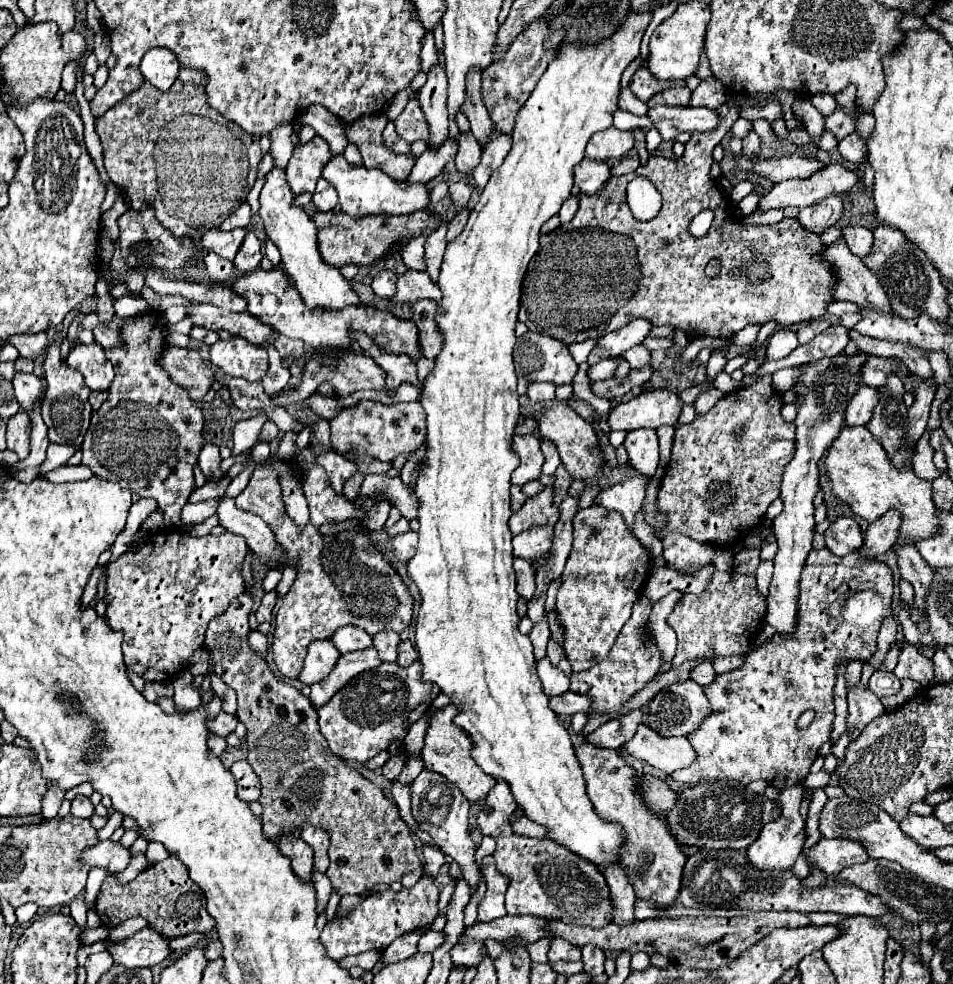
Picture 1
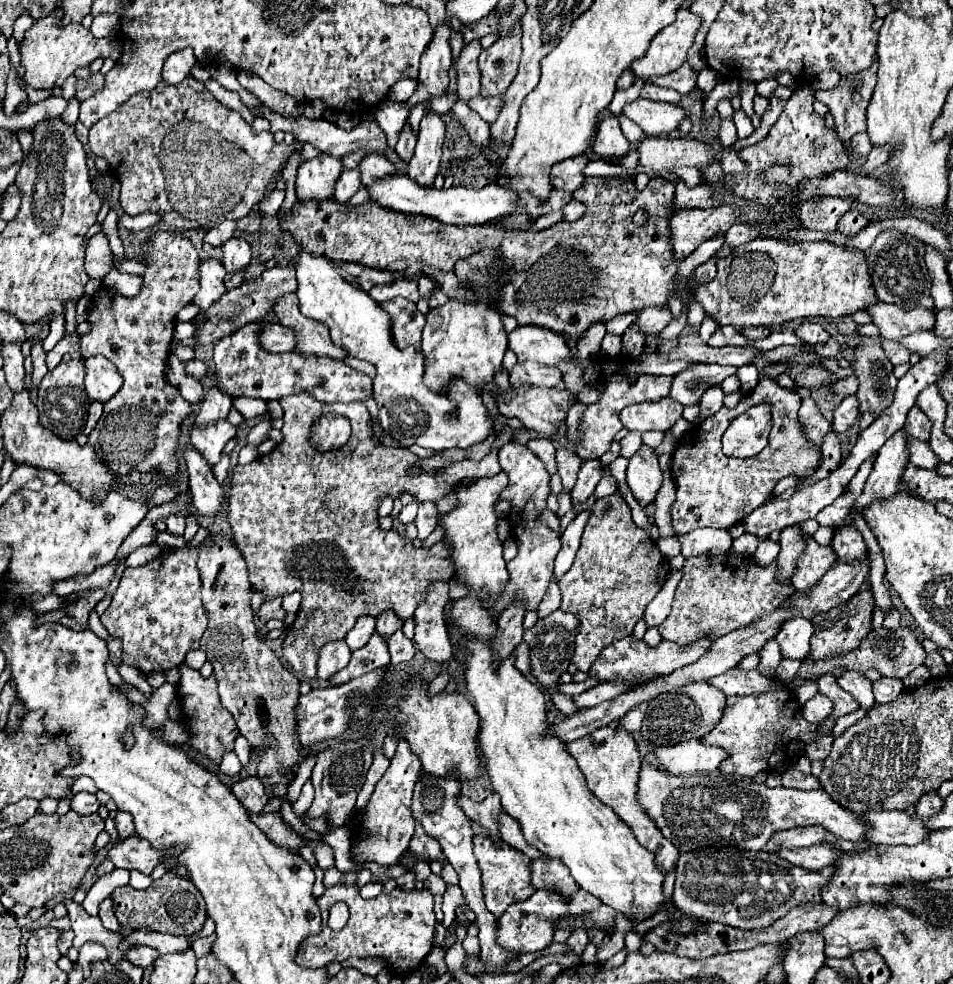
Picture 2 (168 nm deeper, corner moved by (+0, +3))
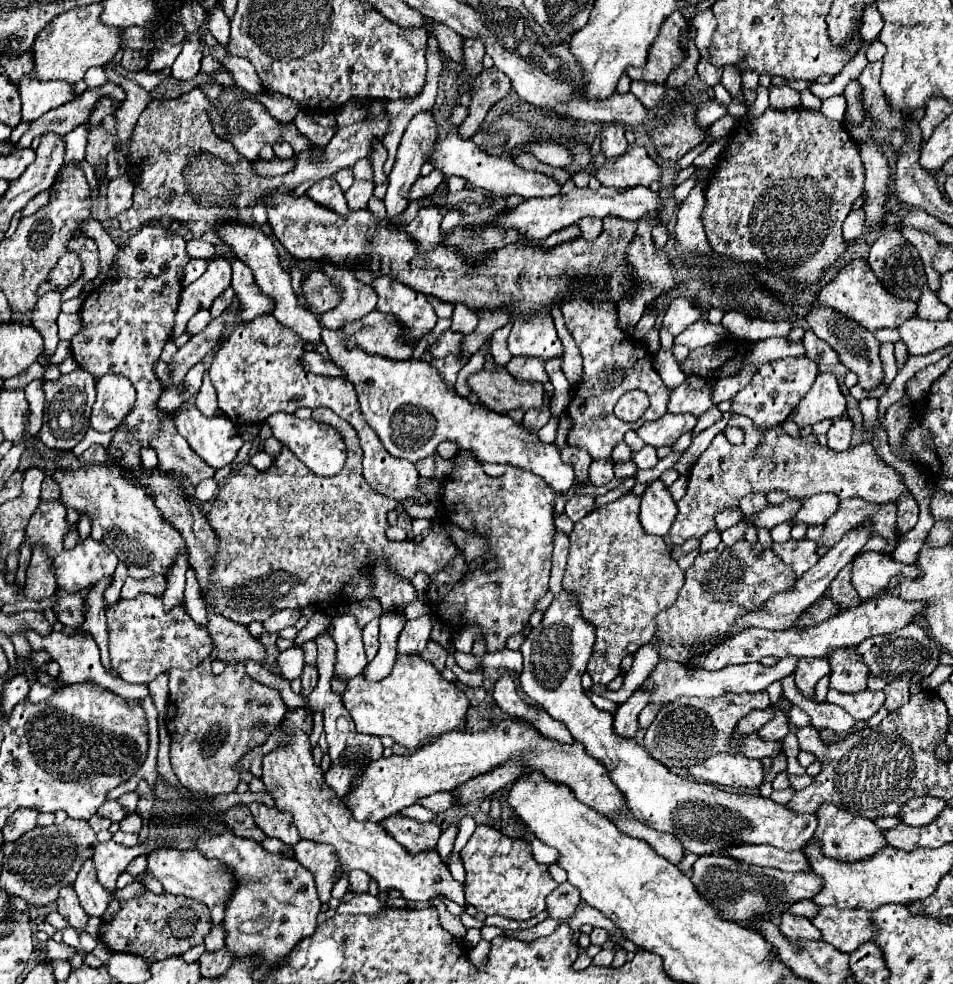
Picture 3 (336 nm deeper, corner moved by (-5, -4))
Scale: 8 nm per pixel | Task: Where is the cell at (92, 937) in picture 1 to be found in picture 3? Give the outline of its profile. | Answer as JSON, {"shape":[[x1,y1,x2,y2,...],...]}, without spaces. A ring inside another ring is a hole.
{"shape":[[52,938,46,942,46,950,48,950,48,958,50,960,70,960,72,956,76,956,76,948,68,946,66,942,54,942]]}

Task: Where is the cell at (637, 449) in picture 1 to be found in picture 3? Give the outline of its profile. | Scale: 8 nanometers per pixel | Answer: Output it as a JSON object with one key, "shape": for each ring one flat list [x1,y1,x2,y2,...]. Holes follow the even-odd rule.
{"shape":[[658,478,646,484,640,506,640,522,648,534,668,534,676,516,676,502,668,492,668,486]]}

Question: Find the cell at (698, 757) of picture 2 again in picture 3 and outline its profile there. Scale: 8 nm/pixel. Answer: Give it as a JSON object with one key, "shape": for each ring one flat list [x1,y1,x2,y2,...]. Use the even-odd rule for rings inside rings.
{"shape":[[718,754,700,760,690,768,690,774,700,782,734,788,758,788,762,784,762,762,750,760,744,754]]}

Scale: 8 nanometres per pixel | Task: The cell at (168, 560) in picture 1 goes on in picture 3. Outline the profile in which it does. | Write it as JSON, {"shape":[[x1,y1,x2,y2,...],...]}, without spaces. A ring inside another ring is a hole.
{"shape":[[140,592,132,600,118,600,114,606,106,610,106,620,108,620,108,632,110,632,112,666,122,676,122,680,130,684,138,684,138,682,148,684,150,680,154,680,154,676,160,676,168,672,170,668,182,668,182,670,196,668,202,660,206,660,212,654,212,648,214,648,208,630,190,618,184,604,174,606,170,612,166,612,162,604,162,596,154,596,148,592]]}

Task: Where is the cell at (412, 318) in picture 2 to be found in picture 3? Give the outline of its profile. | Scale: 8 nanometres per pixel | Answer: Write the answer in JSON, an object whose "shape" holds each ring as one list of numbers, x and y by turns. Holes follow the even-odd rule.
{"shape":[[378,310,370,312,362,320,354,320,344,326,352,346,360,346,370,354,382,354,390,360,412,358,416,344,402,344,402,324,394,316,386,316]]}

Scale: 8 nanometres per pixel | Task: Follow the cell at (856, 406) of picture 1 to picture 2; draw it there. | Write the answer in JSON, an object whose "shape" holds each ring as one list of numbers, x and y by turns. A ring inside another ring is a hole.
{"shape":[[845,397,839,407,835,407,833,411,833,421,831,421,831,429,833,433,841,433,845,429,849,429,855,419,859,415,859,405,857,405,857,397]]}

